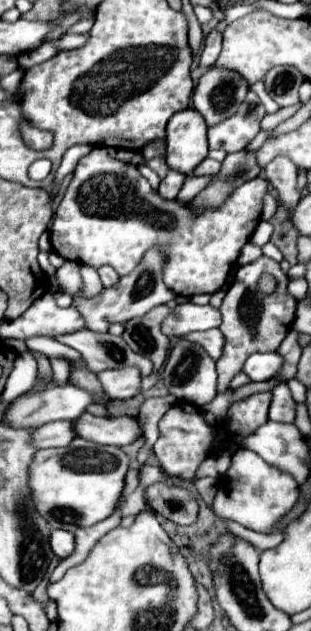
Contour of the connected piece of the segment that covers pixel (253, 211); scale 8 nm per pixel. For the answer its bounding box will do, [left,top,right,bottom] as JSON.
[50,147,268,297]

